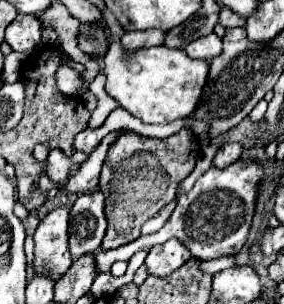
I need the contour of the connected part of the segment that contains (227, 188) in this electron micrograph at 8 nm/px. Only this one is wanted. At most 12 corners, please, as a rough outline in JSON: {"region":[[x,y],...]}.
{"region":[[254,161],[212,165],[160,231],[94,253],[96,273],[176,237],[200,261],[238,253]]}

